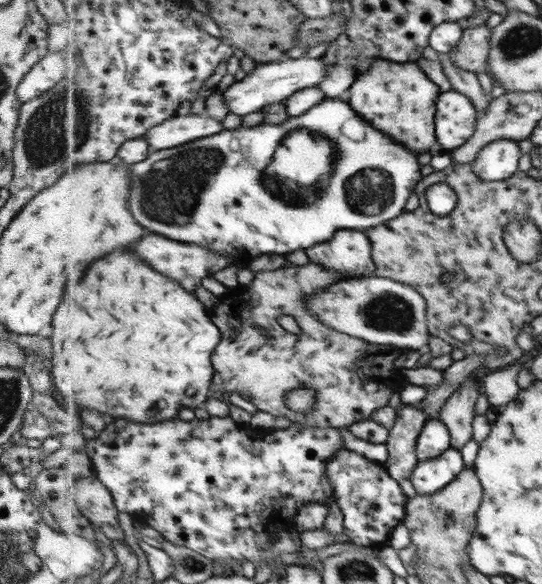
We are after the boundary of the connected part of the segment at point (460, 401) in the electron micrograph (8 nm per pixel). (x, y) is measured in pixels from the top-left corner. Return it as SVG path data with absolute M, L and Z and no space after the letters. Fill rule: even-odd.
M467 378L462 386L444 403L439 419L447 424L452 437L452 447L462 450L473 439L473 422L480 389Z

